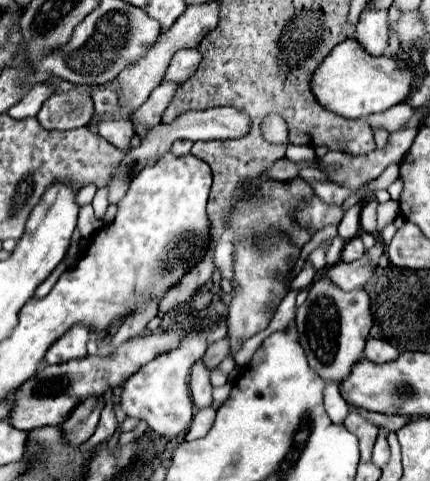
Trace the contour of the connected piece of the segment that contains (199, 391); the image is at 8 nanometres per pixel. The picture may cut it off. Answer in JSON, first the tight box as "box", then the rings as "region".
{"box":[190,361,212,407],"region":[[[198,361],[190,373],[190,393],[196,407],[208,407],[212,403],[212,383],[210,383],[210,369],[204,361]]]}

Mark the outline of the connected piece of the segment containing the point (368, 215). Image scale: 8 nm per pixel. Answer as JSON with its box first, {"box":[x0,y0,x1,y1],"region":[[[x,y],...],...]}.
{"box":[360,201,378,233],"region":[[[370,201],[370,203],[364,205],[364,209],[362,209],[362,213],[360,213],[362,231],[376,233],[376,207],[378,207],[378,201]]]}

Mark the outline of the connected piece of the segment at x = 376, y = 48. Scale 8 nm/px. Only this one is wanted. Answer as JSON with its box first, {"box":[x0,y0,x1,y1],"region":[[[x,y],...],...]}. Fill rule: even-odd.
{"box":[356,1,388,55],"region":[[[368,1],[360,13],[356,39],[370,55],[382,55],[388,43],[388,9],[374,9]]]}

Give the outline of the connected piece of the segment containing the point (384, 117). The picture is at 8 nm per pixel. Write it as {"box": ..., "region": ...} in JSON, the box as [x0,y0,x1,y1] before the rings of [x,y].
{"box":[366,103,414,131],"region":[[[398,103],[386,111],[380,111],[380,113],[374,113],[370,117],[366,117],[366,121],[370,123],[372,129],[376,127],[384,127],[386,131],[398,131],[404,127],[404,123],[412,117],[414,109],[408,107],[408,103]]]}

